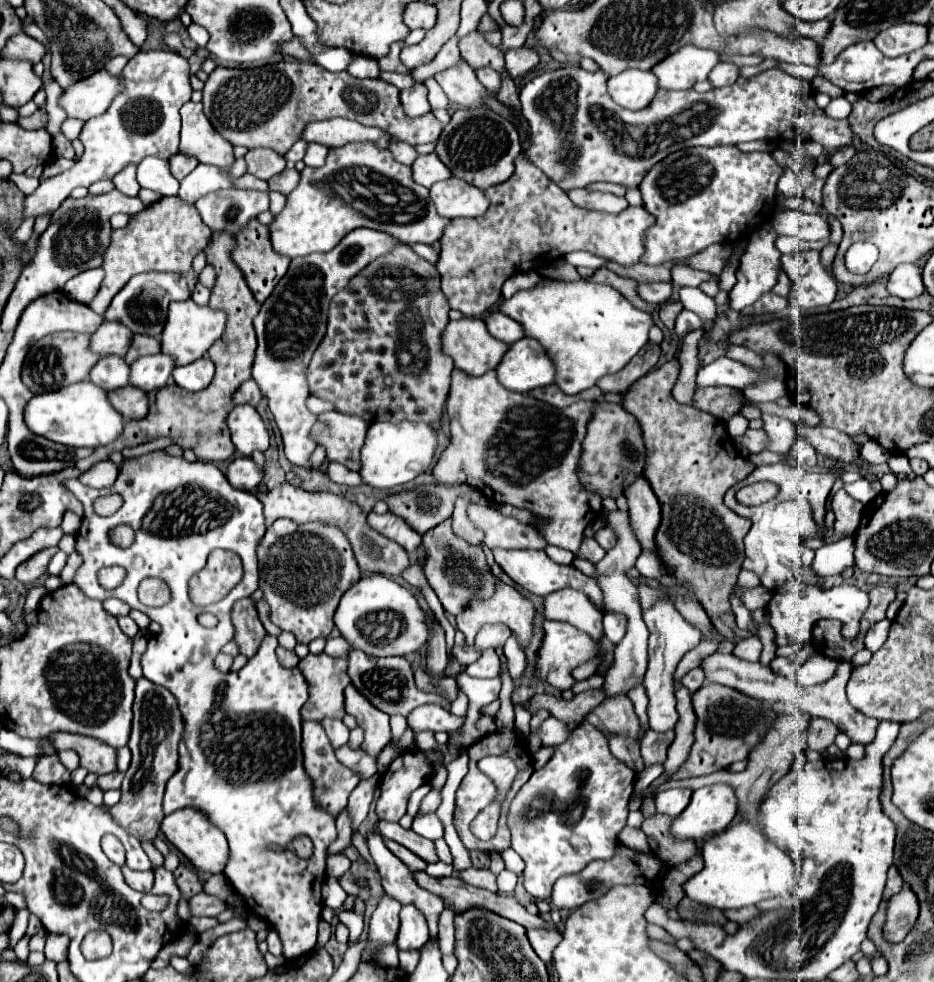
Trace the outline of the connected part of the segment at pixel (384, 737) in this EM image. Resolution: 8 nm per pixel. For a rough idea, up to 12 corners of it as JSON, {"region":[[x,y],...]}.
{"region":[[348,685],[346,713],[364,729],[364,751],[390,743],[388,715]]}

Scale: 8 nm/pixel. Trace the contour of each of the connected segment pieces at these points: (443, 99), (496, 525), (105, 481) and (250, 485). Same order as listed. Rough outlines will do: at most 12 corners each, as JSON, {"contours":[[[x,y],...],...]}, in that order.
{"contours":[[[434,77],[425,81],[431,111],[448,106],[446,97]],[[472,503],[490,549],[544,549],[536,527]],[[102,461],[80,475],[80,481],[94,489],[112,487],[118,469]],[[250,457],[230,463],[226,477],[236,489],[256,491],[264,471]]]}

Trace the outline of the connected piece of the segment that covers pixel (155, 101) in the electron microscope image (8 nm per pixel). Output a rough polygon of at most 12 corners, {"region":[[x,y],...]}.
{"region":[[138,51],[124,91],[80,133],[84,155],[40,181],[22,221],[74,187],[178,153],[188,61]]}

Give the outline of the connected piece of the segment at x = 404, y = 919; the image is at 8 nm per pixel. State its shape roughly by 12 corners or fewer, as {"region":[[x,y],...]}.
{"region":[[416,907],[400,911],[396,939],[402,951],[420,949],[428,941],[428,925]]}

